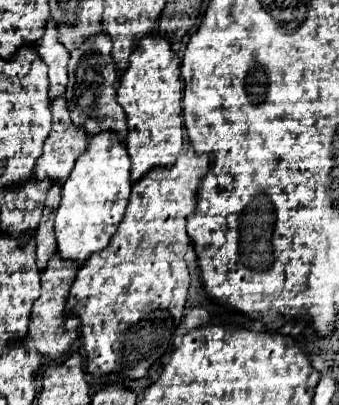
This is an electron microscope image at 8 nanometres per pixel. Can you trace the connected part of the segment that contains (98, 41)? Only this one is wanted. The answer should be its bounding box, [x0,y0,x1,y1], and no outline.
[68,33,126,139]

